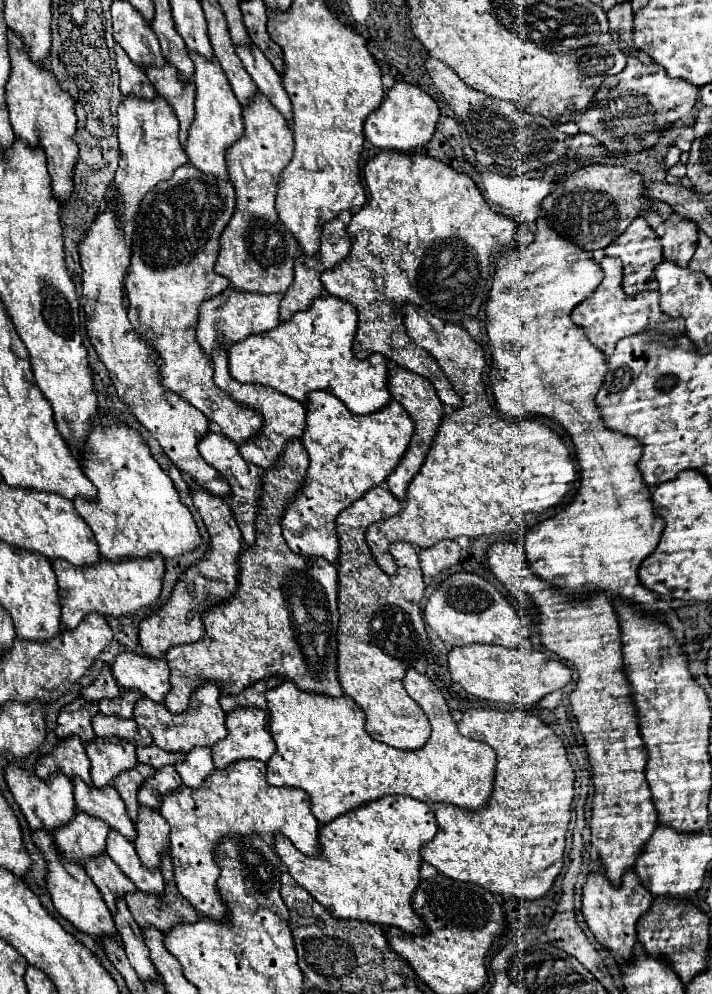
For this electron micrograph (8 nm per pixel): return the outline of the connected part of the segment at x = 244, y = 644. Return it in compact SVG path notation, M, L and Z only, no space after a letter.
M292 441L286 445L282 459L276 463L274 469L268 469L264 475L262 499L260 499L260 513L256 519L256 545L244 547L240 555L240 587L236 595L226 601L224 605L216 605L204 613L206 637L190 643L172 647L166 653L166 663L170 667L170 685L172 691L166 695L164 705L170 713L180 715L188 709L188 701L192 693L202 687L206 681L214 679L214 683L226 695L238 695L248 685L256 683L258 679L270 679L274 675L286 677L298 685L300 691L318 693L326 697L342 697L342 685L338 681L338 665L336 665L336 635L338 635L338 573L336 567L326 561L308 561L292 553L282 537L280 521L286 511L286 503L296 497L306 481L308 473L308 453L300 441Z

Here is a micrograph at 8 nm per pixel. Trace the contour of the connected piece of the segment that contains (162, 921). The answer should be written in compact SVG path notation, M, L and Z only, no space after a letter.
M164 853L164 859L162 859L162 877L166 883L166 893L162 897L144 895L144 893L136 891L126 897L126 903L128 903L128 909L132 911L136 923L142 929L156 927L160 933L166 935L174 925L196 923L200 917L198 917L196 909L176 889L172 861L170 861L168 853Z

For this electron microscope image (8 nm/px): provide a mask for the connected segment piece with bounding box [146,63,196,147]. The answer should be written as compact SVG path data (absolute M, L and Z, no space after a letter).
M166 63L164 67L146 67L146 75L154 85L156 93L168 101L180 121L180 143L186 147L188 129L194 121L194 85L182 85L176 69Z

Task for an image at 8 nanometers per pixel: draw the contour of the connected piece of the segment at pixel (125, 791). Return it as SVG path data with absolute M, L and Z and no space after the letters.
M138 763L136 769L124 771L124 773L120 773L120 775L114 779L114 787L116 787L116 791L120 793L120 797L124 799L126 809L128 809L128 817L132 819L132 823L136 823L138 809L140 809L138 791L140 791L140 787L144 785L144 781L146 781L152 773L154 773L154 769L152 769L150 765Z

